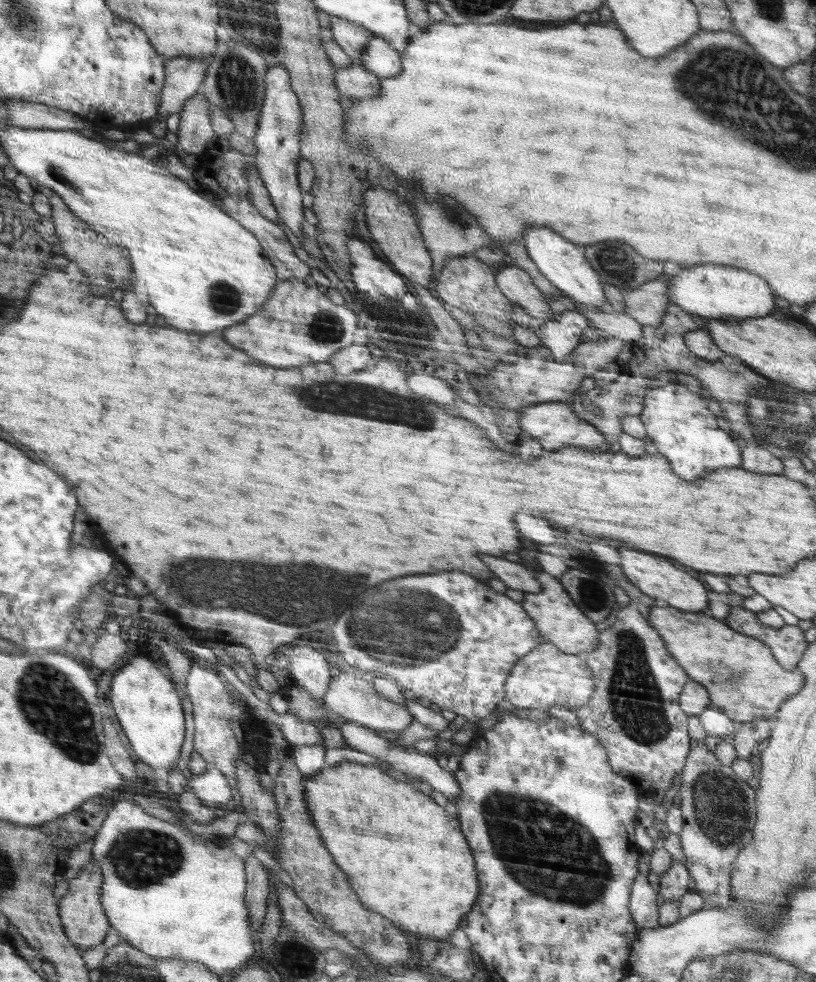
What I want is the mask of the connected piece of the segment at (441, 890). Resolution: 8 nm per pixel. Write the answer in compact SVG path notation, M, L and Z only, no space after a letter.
M342 761L333 767L324 767L312 776L304 776L303 789L305 794L304 803L306 803L308 815L312 817L314 827L316 827L316 831L320 833L322 843L326 845L326 851L332 855L334 862L338 864L338 869L344 872L344 875L348 878L350 887L356 893L356 896L358 896L364 907L372 912L385 916L388 920L391 920L391 923L396 928L400 928L406 932L414 932L414 934L419 936L434 938L441 942L446 942L452 932L460 928L458 924L460 924L462 916L464 916L464 914L468 916L468 914L472 912L473 906L476 905L478 878L476 878L476 870L474 870L474 856L472 856L472 852L470 852L470 848L468 848L468 842L466 842L466 838L460 834L460 830L456 830L456 828L458 828L458 820L452 820L444 808L440 808L440 806L438 806L434 800L430 800L428 796L420 794L412 784L390 777L390 775L384 773L380 767L362 765L354 761Z

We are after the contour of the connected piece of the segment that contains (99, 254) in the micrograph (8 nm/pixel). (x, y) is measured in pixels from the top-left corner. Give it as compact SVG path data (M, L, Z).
M53 193L49 198L51 204L50 220L55 228L57 242L62 248L66 258L72 263L76 263L81 270L89 277L89 290L94 290L96 296L110 294L112 288L119 288L131 282L129 275L131 269L130 251L125 246L110 243L108 239L102 238L96 230L88 228L88 222L82 222L72 210L66 206L64 199L60 195Z

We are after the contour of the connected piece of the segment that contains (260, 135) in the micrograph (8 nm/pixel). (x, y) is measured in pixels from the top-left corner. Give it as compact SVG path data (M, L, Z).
M286 64L284 66L273 66L267 70L265 99L253 141L257 148L255 166L261 175L262 182L265 183L273 205L277 209L278 220L282 220L298 237L302 236L302 222L304 222L303 191L300 187L298 164L301 160L300 136L305 121L303 112L300 112L298 98L296 98L294 90L290 90L288 73Z

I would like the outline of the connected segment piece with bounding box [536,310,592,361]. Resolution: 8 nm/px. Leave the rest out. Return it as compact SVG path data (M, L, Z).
M577 310L566 311L557 316L554 322L546 322L546 324L540 326L538 331L536 331L536 335L540 337L542 346L552 352L552 357L554 357L556 361L564 361L580 345L582 332L589 328L592 328L592 323L590 323L590 320L584 317L582 313L579 313Z

